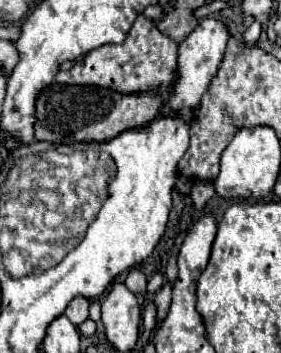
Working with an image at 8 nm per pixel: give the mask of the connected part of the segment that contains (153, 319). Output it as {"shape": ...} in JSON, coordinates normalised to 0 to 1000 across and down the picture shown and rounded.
{"shape":[[[534,856],[516,867],[505,907],[509,926],[530,929],[530,935],[544,935],[559,921],[559,875],[552,875],[544,856]]]}

